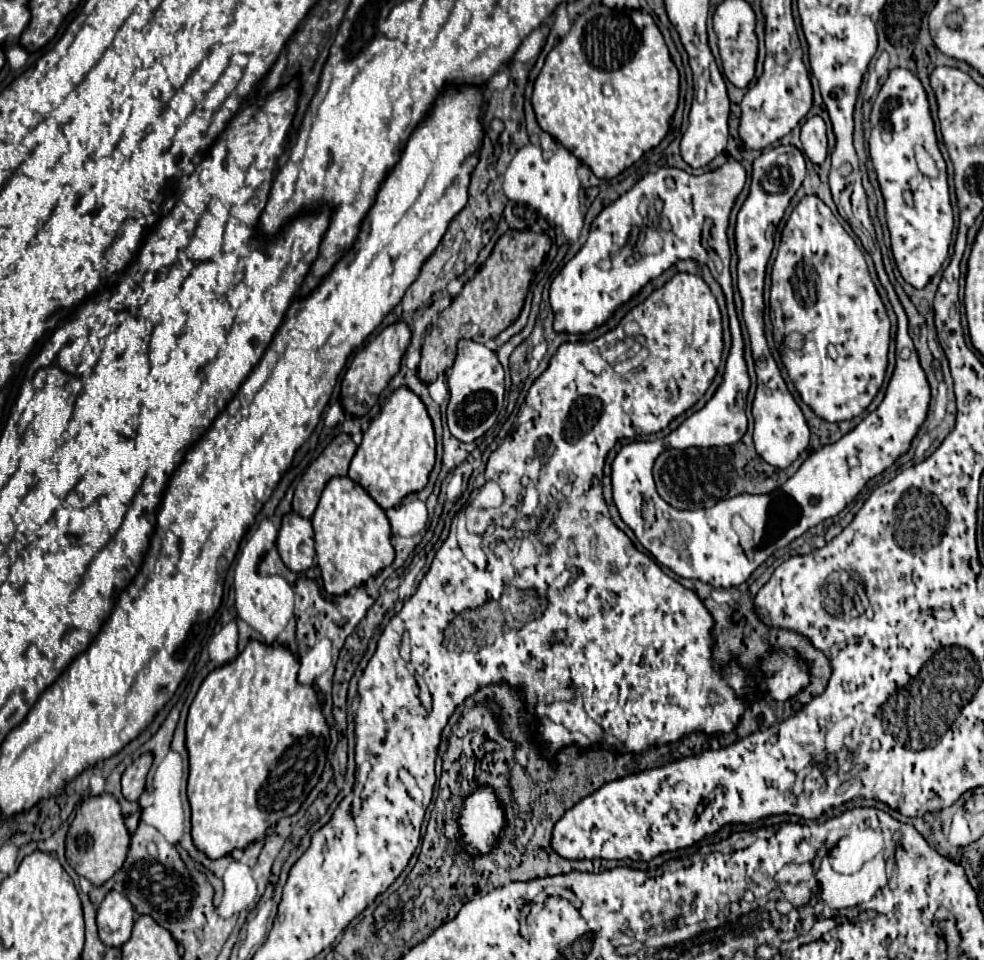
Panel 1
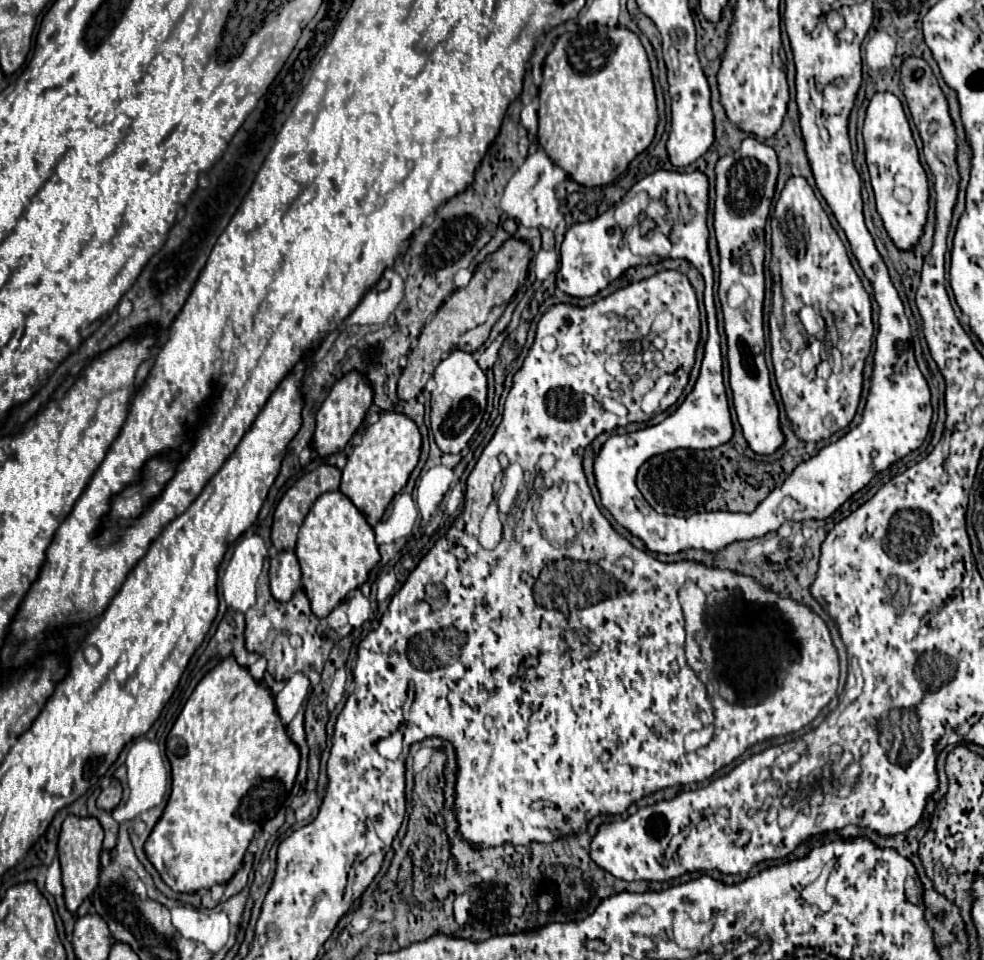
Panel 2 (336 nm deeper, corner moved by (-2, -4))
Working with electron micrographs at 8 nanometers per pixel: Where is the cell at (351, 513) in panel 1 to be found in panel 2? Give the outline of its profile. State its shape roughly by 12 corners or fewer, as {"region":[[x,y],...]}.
{"region":[[326,492],[294,552],[320,618],[380,562],[372,526]]}

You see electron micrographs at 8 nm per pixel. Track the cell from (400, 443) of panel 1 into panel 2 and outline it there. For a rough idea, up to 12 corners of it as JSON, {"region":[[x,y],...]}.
{"region":[[382,412],[340,492],[376,526],[420,458],[414,420]]}

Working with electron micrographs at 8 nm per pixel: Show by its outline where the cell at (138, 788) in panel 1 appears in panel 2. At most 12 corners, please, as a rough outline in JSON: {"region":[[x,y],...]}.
{"region":[[112,778],[98,796],[98,808],[114,810],[122,800],[122,784]]}

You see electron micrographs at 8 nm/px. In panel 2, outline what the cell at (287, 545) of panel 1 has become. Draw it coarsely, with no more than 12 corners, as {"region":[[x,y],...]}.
{"region":[[278,552],[270,560],[274,598],[290,598],[302,586],[296,554]]}

